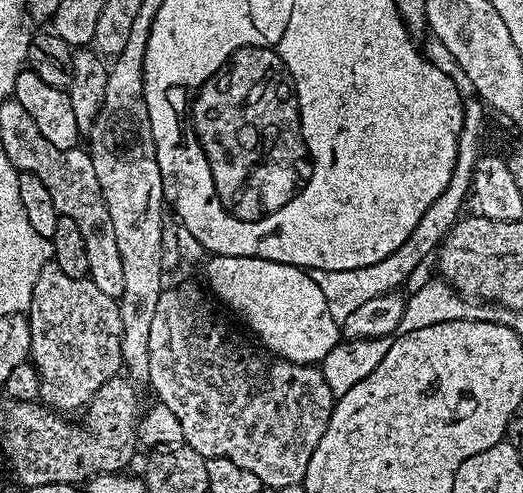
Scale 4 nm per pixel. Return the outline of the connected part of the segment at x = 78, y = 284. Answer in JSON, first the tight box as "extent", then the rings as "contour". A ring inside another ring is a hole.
{"extent":[29,263,124,414],"contour":[[[55,263],[46,264],[37,274],[37,286],[33,286],[33,298],[29,309],[31,322],[30,363],[34,364],[39,376],[38,399],[46,407],[60,413],[72,414],[86,409],[87,405],[109,382],[109,378],[120,375],[124,367],[121,358],[121,310],[116,297],[97,290],[95,281],[90,278],[69,278]]]}

